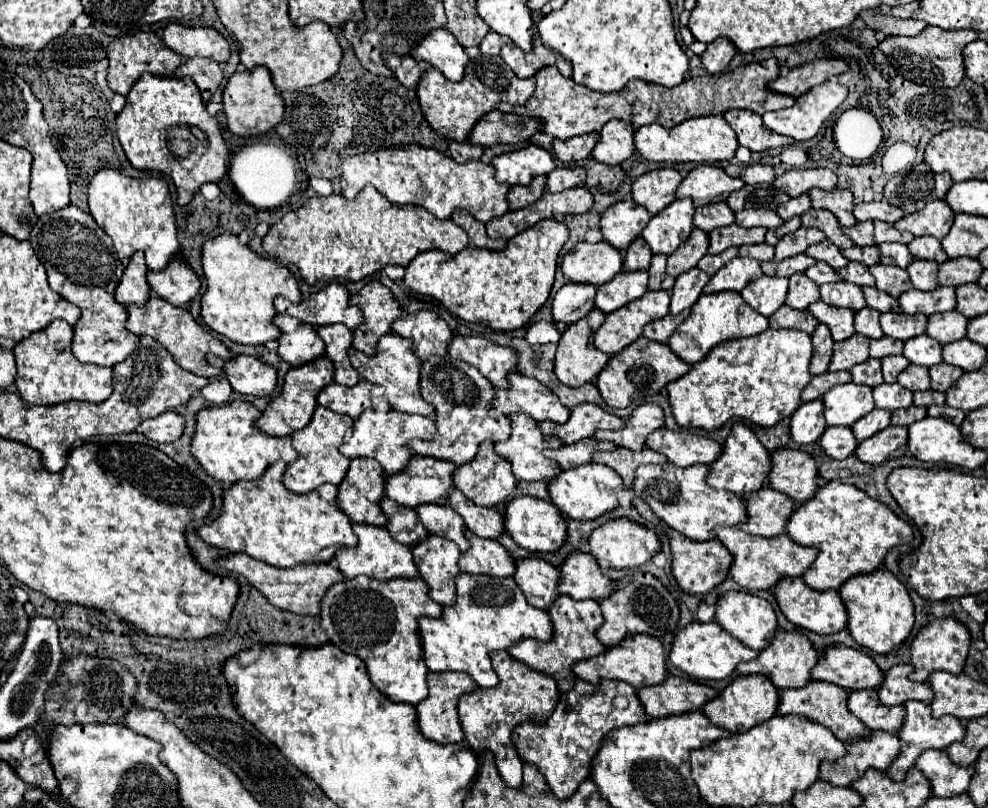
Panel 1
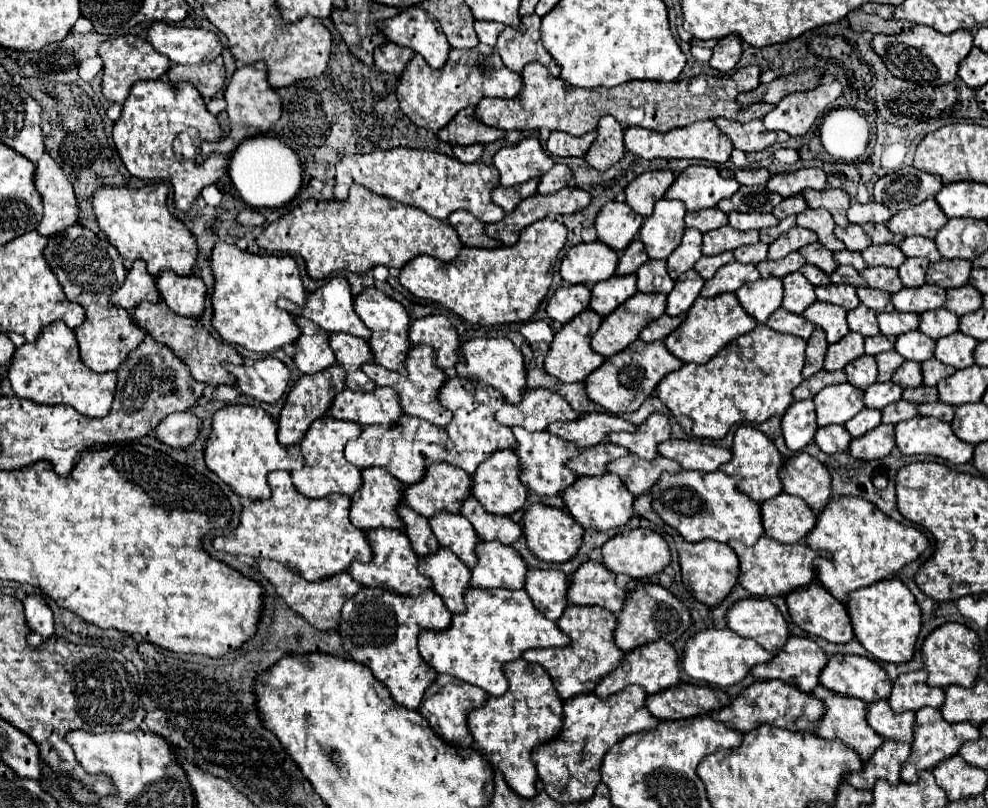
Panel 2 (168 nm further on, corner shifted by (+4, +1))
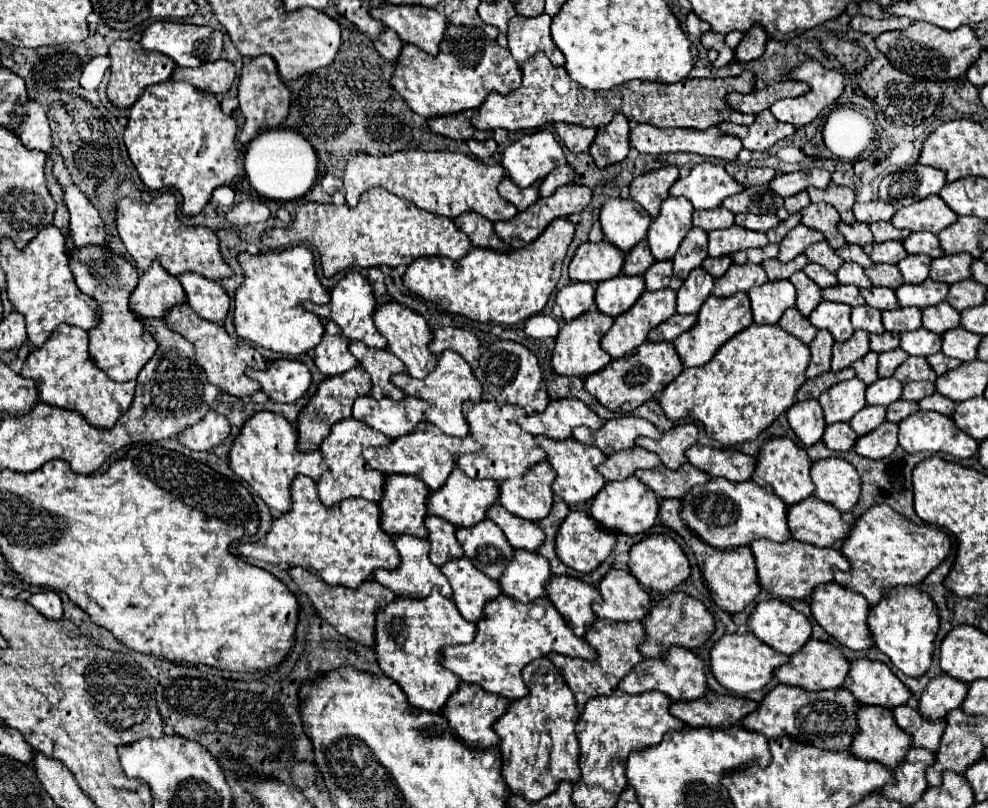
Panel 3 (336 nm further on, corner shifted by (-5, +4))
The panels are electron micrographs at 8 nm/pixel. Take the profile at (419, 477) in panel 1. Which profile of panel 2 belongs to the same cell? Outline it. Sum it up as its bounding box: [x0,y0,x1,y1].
[404,461,470,517]

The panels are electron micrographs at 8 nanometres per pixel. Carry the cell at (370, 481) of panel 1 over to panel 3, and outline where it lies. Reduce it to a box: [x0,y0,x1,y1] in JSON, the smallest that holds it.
[379,474,429,538]

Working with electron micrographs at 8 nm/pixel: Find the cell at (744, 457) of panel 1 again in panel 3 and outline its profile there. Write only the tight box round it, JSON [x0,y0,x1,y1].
[753,438,815,506]

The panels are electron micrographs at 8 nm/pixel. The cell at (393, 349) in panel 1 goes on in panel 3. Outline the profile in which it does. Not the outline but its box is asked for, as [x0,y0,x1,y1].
[391,352,483,438]

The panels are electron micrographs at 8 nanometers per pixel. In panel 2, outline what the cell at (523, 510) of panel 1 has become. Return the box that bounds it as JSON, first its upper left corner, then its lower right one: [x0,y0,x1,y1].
[522,503,584,563]

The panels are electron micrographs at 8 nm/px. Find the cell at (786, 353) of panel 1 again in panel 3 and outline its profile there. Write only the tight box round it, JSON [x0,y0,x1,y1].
[659,324,809,446]

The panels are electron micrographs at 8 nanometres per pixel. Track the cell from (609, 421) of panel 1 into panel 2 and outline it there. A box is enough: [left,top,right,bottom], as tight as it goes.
[548,413,636,449]

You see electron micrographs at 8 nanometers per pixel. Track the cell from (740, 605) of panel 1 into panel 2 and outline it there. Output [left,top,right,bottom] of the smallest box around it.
[726,599,788,653]

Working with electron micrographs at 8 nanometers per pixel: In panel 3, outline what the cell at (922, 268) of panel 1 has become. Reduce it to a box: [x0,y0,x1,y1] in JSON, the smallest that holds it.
[897,254,931,284]

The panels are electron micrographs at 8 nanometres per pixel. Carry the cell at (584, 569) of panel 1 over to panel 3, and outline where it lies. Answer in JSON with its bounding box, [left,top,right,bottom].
[593,570,651,620]

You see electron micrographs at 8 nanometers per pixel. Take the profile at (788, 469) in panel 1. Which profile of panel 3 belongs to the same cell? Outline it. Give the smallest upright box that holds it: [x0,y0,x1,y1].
[811,458,861,512]

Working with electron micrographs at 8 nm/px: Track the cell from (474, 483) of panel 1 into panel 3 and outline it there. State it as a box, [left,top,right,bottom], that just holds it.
[499,462,555,522]

